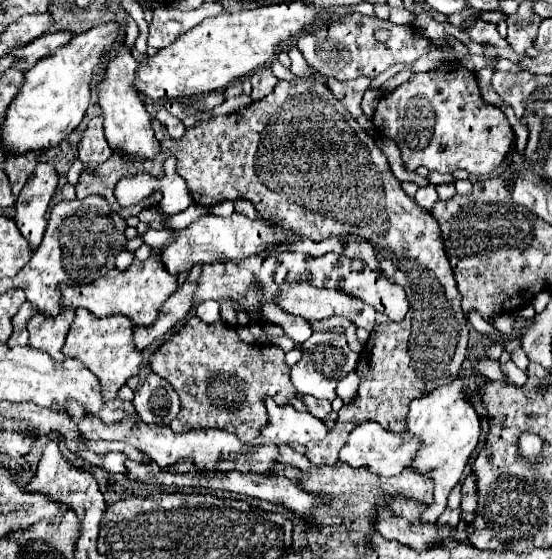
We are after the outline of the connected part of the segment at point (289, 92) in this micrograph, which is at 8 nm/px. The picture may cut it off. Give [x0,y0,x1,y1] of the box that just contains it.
[76,76,468,466]

